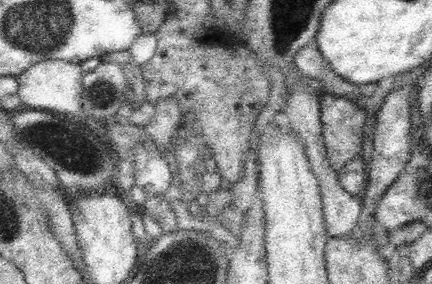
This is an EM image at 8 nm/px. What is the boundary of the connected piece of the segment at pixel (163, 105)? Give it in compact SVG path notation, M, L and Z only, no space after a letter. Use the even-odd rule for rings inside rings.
M161 99L154 104L153 118L145 129L159 149L167 149L172 147L176 140L177 128L181 126L182 118L179 99Z

